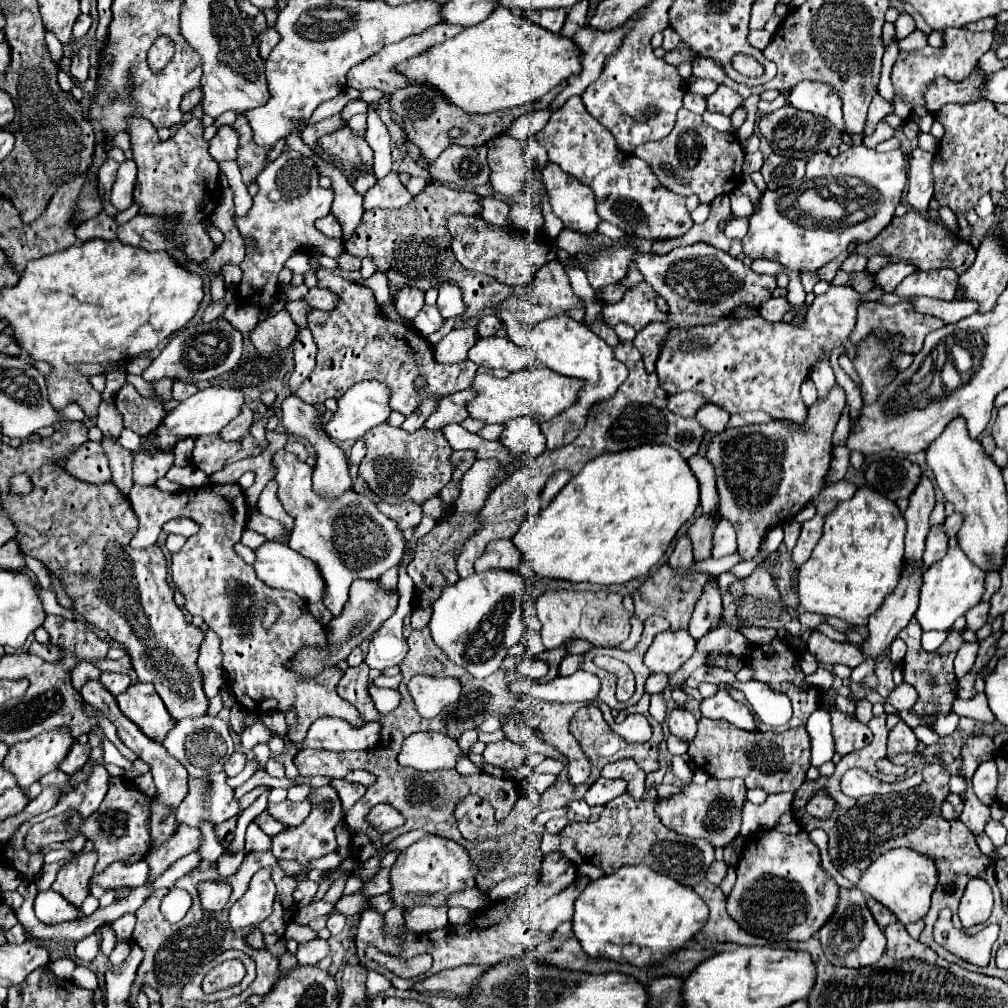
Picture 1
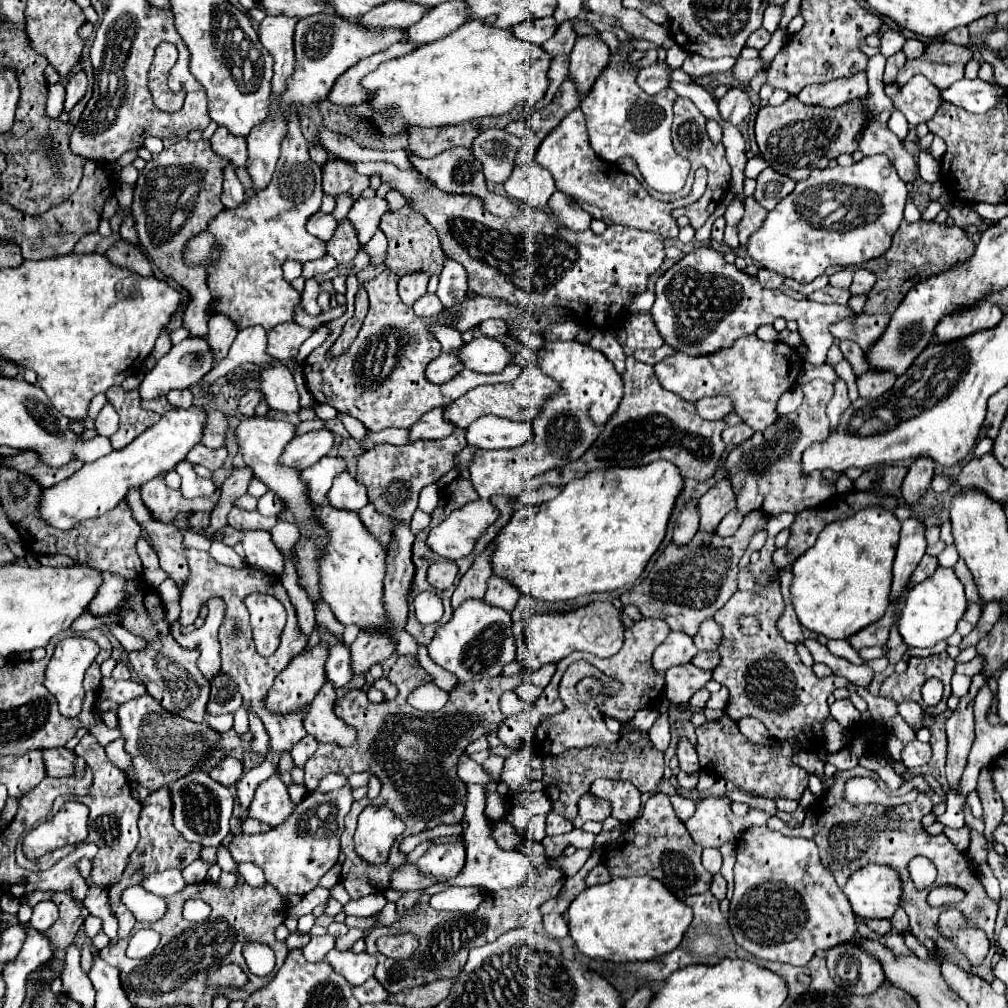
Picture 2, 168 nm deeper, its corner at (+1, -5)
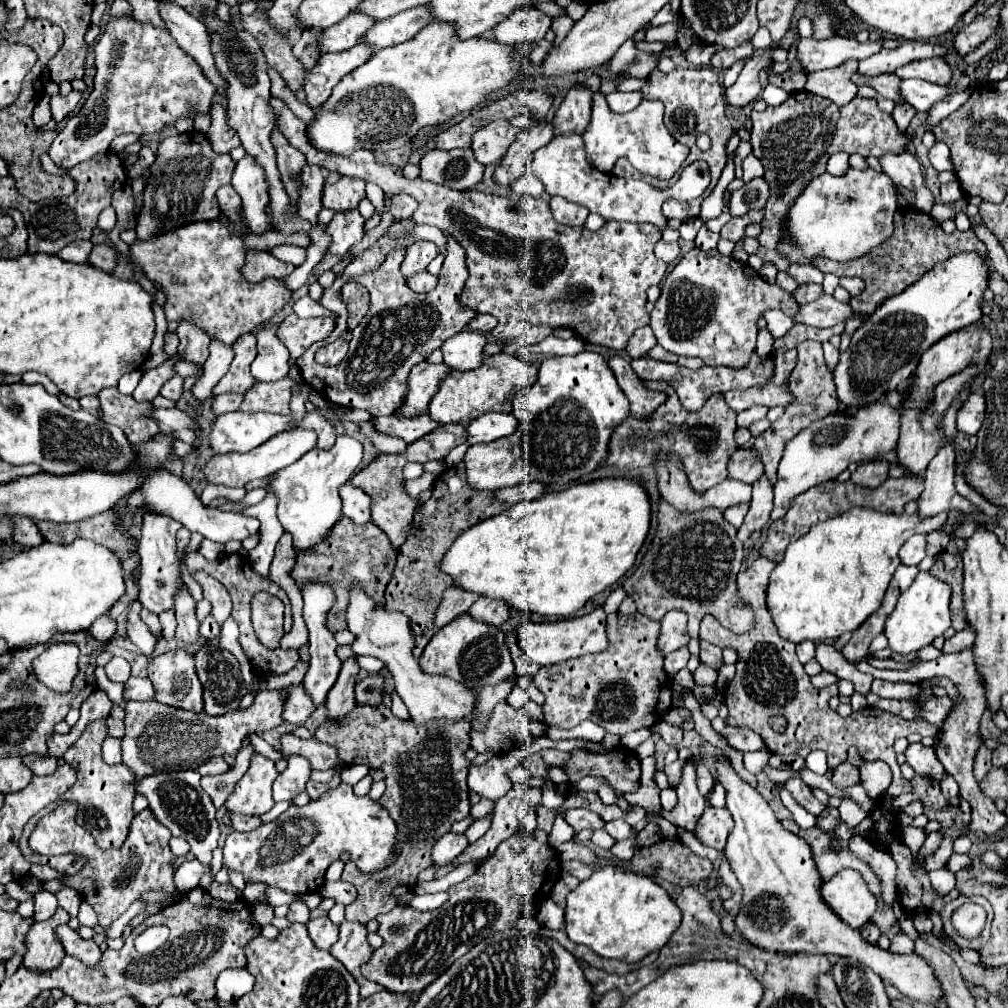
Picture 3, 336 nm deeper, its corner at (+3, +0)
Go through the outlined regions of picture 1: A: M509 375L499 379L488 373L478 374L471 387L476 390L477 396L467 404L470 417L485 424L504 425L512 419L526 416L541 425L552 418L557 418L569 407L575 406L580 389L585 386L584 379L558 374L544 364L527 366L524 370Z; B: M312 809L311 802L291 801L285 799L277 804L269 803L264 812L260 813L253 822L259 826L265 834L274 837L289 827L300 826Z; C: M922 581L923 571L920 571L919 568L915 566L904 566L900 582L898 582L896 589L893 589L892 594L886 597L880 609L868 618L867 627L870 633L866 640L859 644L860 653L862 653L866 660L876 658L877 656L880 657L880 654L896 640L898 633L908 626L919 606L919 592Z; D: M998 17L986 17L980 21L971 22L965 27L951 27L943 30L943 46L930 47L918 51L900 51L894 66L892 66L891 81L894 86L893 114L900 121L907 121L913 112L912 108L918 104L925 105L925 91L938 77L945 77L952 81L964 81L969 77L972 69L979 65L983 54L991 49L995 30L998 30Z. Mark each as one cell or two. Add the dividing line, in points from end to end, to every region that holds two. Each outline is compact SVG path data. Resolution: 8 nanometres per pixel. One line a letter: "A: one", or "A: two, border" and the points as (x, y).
A: one
B: two, border (265, 810), (277, 818), (289, 826)
C: one
D: two, border (964, 27), (971, 31), (988, 30), (993, 32)

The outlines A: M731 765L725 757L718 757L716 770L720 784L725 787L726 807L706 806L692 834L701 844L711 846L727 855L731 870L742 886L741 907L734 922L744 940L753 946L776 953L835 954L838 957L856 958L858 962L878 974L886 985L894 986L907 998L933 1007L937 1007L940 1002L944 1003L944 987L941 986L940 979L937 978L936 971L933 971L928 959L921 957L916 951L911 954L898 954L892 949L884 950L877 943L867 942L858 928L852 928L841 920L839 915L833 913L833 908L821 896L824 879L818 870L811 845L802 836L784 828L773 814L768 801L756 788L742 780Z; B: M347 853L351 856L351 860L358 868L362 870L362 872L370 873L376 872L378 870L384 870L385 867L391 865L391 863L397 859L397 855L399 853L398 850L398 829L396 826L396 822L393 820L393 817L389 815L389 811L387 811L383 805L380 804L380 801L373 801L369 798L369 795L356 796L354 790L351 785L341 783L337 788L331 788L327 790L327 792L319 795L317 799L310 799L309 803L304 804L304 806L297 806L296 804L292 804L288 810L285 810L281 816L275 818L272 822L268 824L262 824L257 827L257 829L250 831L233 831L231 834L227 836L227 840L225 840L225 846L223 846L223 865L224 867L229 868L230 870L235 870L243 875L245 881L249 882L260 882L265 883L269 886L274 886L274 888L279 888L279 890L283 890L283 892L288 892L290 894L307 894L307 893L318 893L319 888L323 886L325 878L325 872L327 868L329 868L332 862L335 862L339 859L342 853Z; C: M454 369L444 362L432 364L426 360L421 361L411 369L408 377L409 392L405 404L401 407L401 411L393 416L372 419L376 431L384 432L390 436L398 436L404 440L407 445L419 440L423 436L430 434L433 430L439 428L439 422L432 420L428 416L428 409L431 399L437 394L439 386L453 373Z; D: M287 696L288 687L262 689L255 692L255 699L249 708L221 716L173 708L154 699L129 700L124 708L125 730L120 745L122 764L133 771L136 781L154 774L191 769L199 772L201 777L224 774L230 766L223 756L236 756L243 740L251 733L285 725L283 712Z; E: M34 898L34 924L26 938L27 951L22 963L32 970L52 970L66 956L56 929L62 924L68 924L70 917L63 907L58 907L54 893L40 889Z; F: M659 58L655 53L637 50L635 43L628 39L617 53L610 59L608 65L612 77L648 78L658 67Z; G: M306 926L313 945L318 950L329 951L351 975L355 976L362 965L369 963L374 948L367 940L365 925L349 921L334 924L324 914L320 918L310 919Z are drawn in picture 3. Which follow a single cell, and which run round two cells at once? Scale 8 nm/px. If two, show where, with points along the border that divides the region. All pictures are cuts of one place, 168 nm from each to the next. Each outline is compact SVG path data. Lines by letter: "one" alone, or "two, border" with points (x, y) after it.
A: two, border (726, 807), (732, 817), (733, 827), (726, 837), (723, 851)
B: one
C: two, border (427, 413), (419, 413), (409, 417), (397, 414)
D: two, border (222, 757), (220, 755), (210, 757), (196, 771)
E: two, border (58, 907), (47, 919), (34, 922)
F: one
G: two, border (338, 925), (337, 938), (328, 950)

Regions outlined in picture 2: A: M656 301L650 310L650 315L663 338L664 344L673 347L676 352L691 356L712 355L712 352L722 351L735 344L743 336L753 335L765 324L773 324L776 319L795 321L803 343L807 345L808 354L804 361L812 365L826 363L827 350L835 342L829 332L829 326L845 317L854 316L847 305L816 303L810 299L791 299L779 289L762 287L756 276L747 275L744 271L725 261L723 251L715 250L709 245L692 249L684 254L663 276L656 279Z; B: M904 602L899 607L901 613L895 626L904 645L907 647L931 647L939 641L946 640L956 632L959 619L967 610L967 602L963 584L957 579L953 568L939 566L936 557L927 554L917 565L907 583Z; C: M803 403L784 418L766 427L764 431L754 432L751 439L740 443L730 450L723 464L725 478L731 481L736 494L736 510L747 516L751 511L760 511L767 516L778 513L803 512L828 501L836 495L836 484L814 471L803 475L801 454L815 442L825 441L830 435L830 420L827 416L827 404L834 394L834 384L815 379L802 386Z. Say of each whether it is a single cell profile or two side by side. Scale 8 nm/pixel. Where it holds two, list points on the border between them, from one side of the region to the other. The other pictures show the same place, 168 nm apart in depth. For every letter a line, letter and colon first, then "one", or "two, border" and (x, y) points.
A: one
B: two, border (938, 565), (928, 576), (908, 590)
C: one

